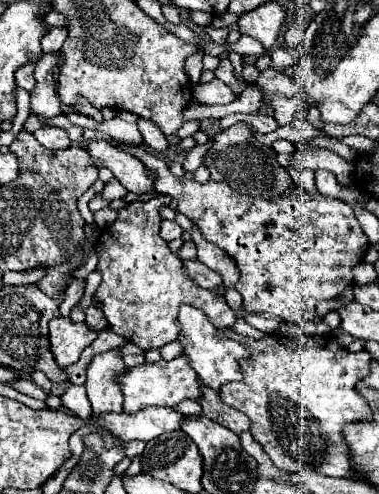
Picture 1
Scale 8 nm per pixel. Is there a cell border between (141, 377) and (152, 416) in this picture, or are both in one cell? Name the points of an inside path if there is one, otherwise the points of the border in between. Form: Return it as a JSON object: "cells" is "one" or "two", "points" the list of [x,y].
{"cells":"two","points":[[123,412],[136,413],[137,411],[141,411],[141,409],[146,409],[150,406],[163,406],[175,408]]}

